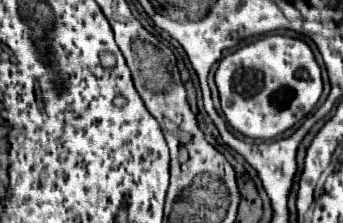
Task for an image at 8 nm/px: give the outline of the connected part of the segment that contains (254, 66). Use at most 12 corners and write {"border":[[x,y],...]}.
{"border":[[263,36],[215,72],[227,122],[269,140],[323,82],[311,48]]}

